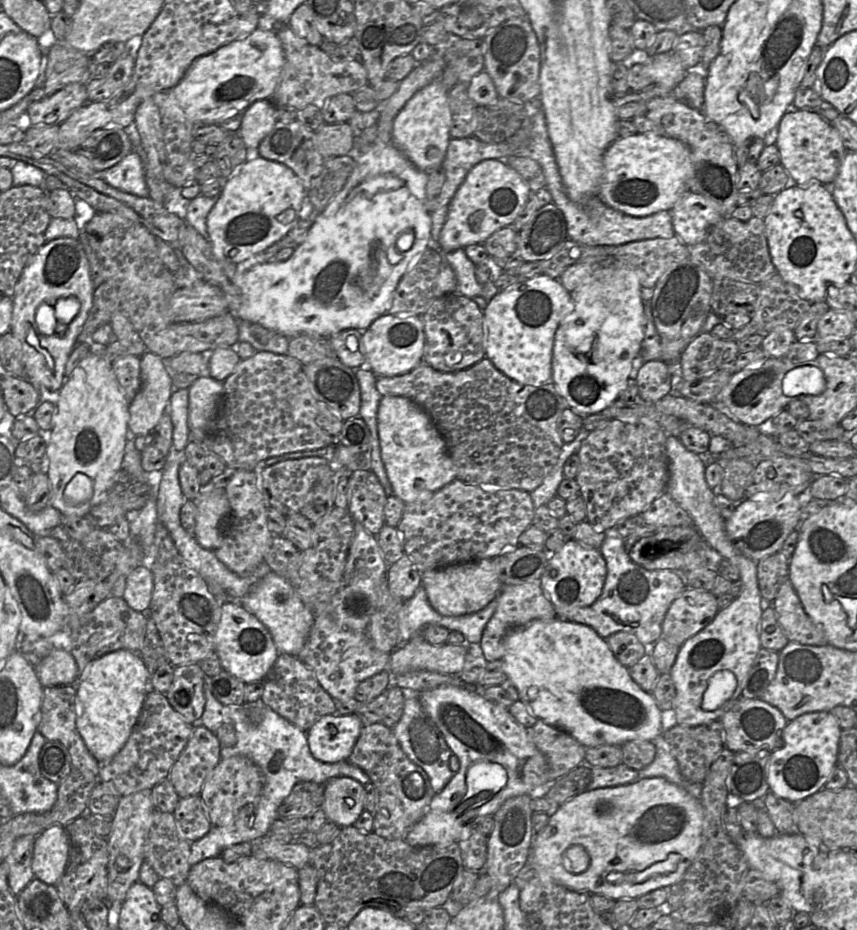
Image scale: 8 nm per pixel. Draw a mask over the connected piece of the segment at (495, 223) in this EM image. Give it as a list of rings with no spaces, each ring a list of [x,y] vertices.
[[[488,159],[476,164],[451,200],[437,246],[444,253],[482,244],[496,231],[511,226],[531,197],[521,175],[505,160]]]

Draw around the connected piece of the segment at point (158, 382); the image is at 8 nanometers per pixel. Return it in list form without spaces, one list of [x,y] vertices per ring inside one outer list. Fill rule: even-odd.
[[[151,351],[141,356],[140,380],[140,389],[128,407],[128,428],[136,436],[155,428],[172,394],[172,380],[163,359]]]

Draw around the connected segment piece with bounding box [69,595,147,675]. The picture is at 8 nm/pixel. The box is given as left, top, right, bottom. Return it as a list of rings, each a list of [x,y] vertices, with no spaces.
[[[110,595],[81,616],[77,623],[71,624],[69,652],[76,661],[79,675],[91,661],[112,651],[127,649],[140,655],[146,620],[146,612],[133,610],[122,597]]]

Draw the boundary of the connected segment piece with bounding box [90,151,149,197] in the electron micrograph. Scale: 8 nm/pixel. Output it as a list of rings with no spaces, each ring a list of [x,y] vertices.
[[[131,151],[114,166],[96,171],[90,177],[101,178],[110,186],[129,194],[140,197],[148,197],[149,194],[144,164],[135,151]]]

